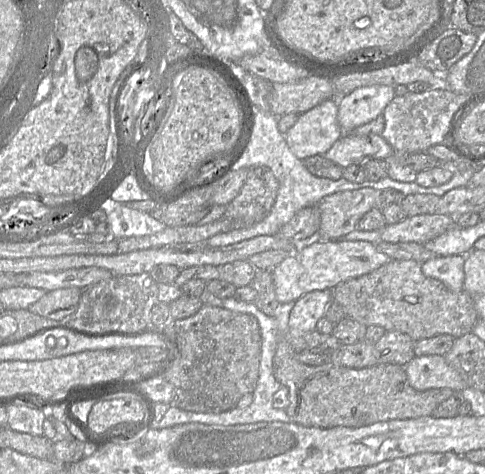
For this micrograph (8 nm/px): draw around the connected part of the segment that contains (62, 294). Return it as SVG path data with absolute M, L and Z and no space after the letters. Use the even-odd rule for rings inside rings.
M78 287L47 291L37 302L30 305L28 310L37 315L59 321L76 311L80 296L81 289Z

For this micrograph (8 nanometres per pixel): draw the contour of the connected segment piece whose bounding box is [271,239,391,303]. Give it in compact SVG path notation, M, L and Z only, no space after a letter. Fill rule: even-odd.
M308 241L271 270L277 300L288 303L314 290L331 290L338 283L368 274L390 260L367 241Z

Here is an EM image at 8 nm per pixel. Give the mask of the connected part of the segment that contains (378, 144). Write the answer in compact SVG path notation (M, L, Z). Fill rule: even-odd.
M343 134L326 153L317 155L324 155L327 159L345 168L353 164L362 165L365 161L370 159L386 159L393 155L393 153L394 149L382 135Z

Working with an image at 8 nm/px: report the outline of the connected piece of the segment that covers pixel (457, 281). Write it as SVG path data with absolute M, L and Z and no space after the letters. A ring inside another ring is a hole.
M449 255L435 256L421 263L425 276L441 281L450 290L459 292L464 290L465 256Z

